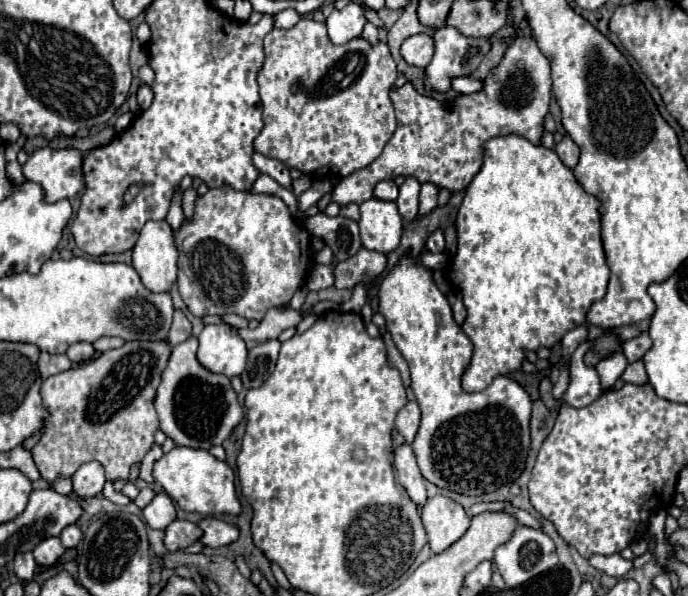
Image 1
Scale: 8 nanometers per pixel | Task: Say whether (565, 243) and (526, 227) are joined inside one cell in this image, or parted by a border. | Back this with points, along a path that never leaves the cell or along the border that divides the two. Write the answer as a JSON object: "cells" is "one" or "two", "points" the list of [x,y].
{"cells":"one","points":[[552,230],[534,234]]}

